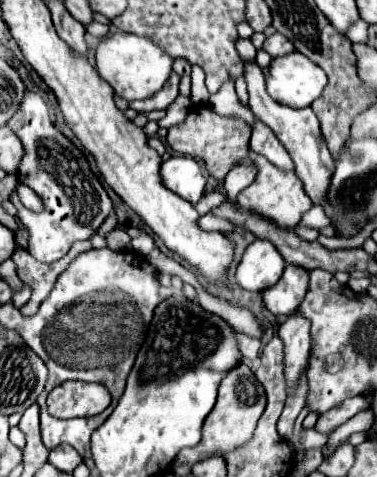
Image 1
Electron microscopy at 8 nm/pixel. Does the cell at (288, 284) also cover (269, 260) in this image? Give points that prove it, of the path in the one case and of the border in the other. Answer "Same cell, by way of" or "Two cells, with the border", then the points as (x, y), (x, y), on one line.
Two cells, with the border (261, 293), (261, 291), (274, 286), (280, 280), (287, 264)

